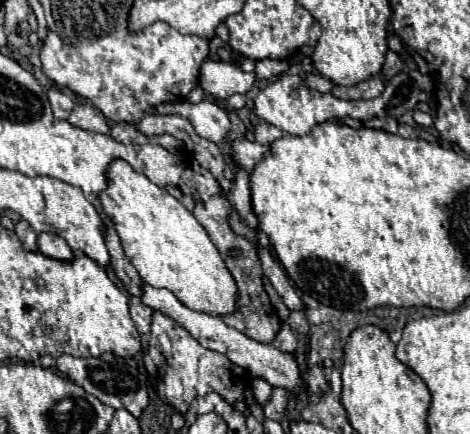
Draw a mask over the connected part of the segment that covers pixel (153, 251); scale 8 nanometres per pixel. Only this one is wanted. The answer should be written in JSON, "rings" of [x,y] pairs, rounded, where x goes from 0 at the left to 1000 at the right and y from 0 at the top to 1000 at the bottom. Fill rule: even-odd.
{"rings":[[[260,366],[238,371],[230,412],[230,435],[209,454],[221,491],[243,509],[264,583],[302,647],[336,666],[362,666],[409,717],[455,730],[489,726],[498,689],[506,689],[506,661],[472,588],[464,588],[464,574],[413,495],[379,459],[357,449],[353,435],[328,426],[311,403],[289,399]]]}

